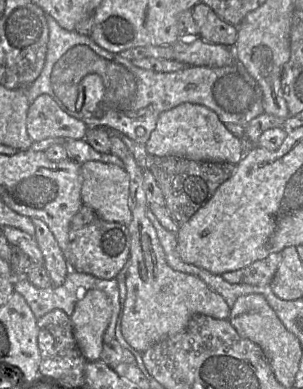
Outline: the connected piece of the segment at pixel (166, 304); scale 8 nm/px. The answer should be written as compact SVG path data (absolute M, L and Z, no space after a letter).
M115 135L109 137L110 153L120 158L129 177L129 207L132 220L127 226L130 234L130 266L126 276L126 299L122 310L121 331L127 343L136 351L144 353L156 343L181 332L195 315L206 315L215 319L228 319L230 308L224 298L194 275L173 270L166 261L164 250L156 230L146 216L148 206L143 188L143 169L138 166L132 153Z

